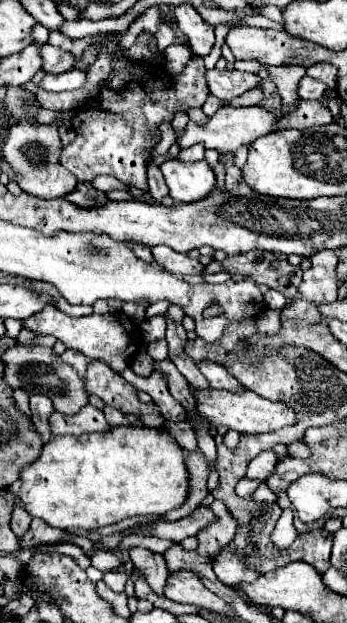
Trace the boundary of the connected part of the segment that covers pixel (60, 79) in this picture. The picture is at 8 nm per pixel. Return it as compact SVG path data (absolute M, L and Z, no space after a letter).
M71 69L59 75L51 75L47 73L41 83L39 83L45 91L71 91L71 89L79 89L85 85L85 73L81 69Z

